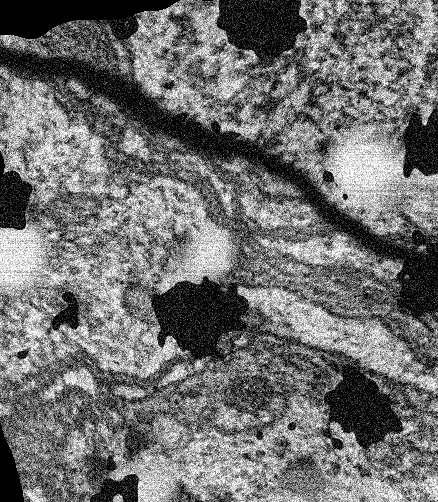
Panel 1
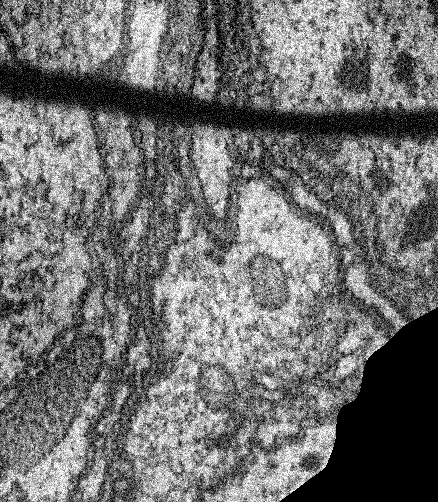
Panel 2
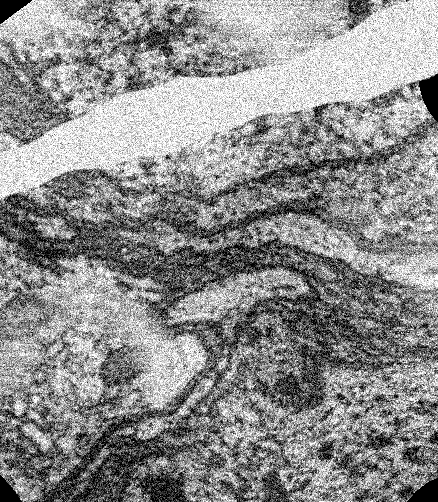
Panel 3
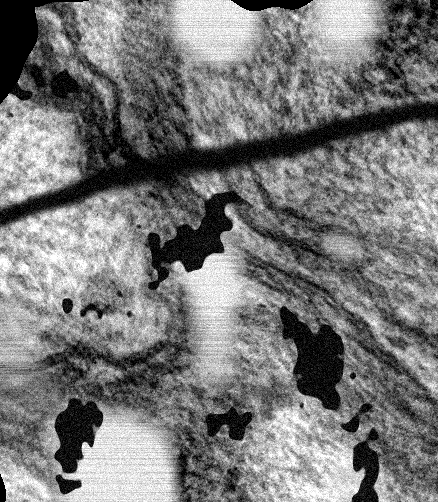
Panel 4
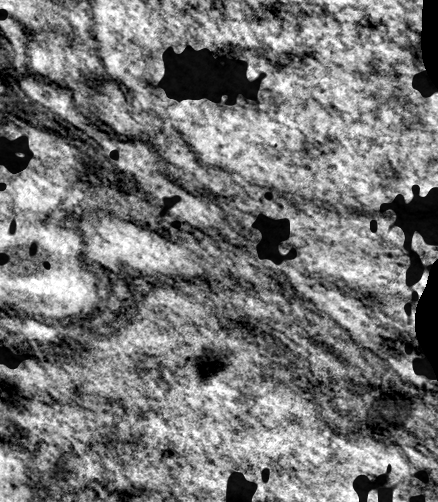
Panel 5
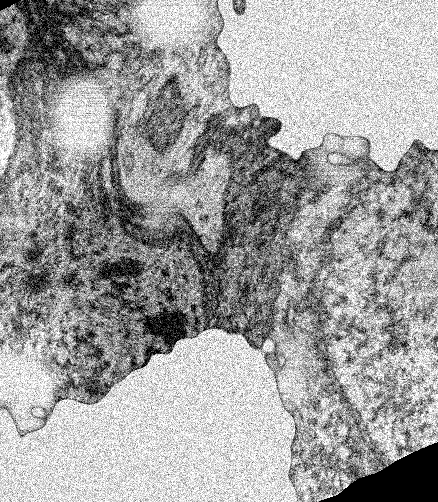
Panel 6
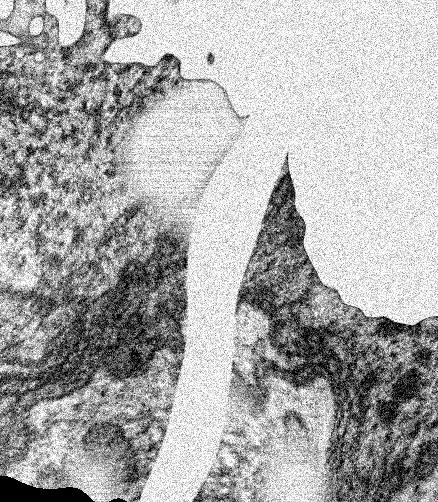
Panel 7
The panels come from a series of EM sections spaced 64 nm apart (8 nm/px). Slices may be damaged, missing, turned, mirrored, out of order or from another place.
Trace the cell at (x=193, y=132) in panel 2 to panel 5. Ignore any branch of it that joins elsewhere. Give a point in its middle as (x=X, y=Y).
(x=122, y=247)

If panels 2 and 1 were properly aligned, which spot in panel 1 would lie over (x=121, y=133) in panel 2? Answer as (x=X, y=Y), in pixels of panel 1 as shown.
(x=289, y=225)

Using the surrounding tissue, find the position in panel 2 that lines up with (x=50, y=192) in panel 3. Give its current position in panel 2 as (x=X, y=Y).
(x=107, y=361)

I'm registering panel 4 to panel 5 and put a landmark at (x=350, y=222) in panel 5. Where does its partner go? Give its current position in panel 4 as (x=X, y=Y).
(x=429, y=274)

